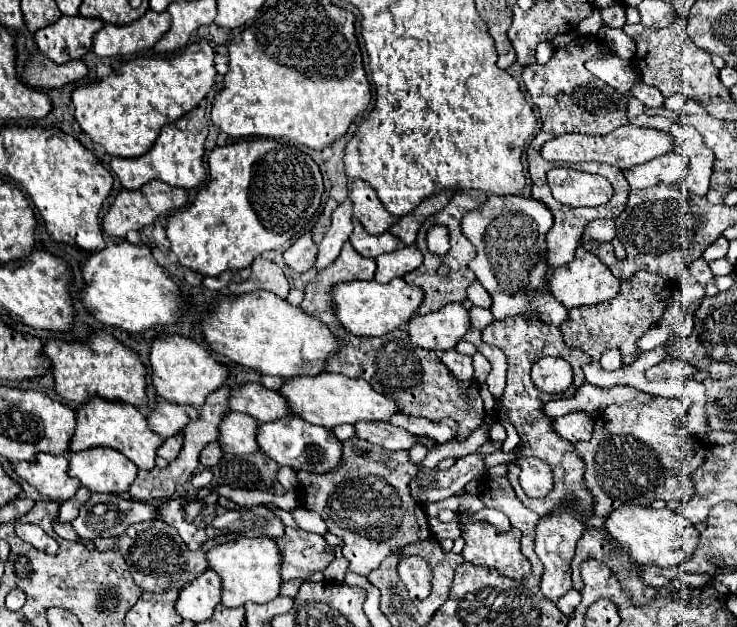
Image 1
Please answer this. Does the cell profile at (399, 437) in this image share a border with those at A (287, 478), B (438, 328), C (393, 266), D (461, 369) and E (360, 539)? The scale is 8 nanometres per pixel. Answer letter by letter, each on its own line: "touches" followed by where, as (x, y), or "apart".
A: apart
B: apart
C: apart
D: apart
E: touches (380, 445)

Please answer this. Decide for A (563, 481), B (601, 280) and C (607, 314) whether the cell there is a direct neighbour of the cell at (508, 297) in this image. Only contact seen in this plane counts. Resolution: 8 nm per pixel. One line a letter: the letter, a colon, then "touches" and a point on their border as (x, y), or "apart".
A: touches (530, 313)
B: touches (555, 296)
C: touches (567, 319)

